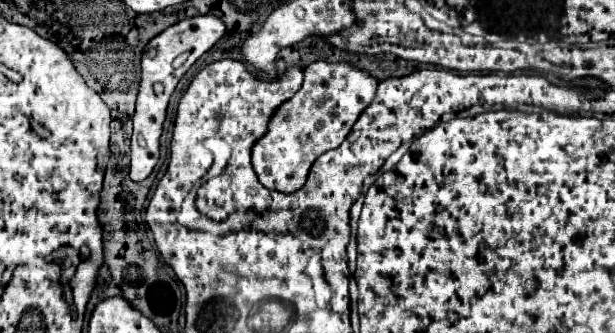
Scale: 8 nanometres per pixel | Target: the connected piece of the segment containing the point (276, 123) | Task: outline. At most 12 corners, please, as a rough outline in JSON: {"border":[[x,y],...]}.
{"border":[[314,61],[252,145],[266,189],[298,191],[376,93],[348,61]]}

